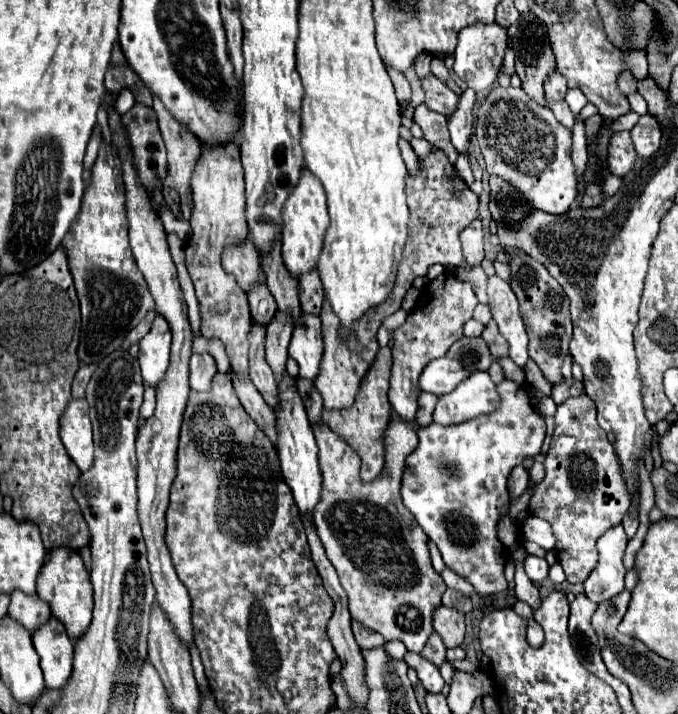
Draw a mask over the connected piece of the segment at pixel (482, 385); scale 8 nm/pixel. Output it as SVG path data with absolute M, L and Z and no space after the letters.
M476 372L468 380L460 382L454 392L440 396L434 410L434 422L440 426L454 426L468 422L480 414L490 414L498 406L500 394L490 374Z

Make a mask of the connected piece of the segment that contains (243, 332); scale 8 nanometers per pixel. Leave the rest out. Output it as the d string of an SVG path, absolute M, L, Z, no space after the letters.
M236 142L214 150L202 150L192 176L192 200L192 238L186 244L186 268L194 282L196 298L200 300L202 336L208 340L222 340L232 362L232 374L236 378L248 378L248 334L252 328L248 300L246 292L236 284L236 278L222 268L224 248L242 244L248 236L244 216L244 172Z

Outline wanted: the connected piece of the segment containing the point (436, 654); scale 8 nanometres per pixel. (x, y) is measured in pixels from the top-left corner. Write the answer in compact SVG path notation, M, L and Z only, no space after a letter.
M434 632L434 634L430 636L430 640L426 642L422 654L424 654L432 664L436 664L436 666L440 666L440 664L446 662L446 648L444 648L444 642L440 640L440 636L438 636L436 632Z

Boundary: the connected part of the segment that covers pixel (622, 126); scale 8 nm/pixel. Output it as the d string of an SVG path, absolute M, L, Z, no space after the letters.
M630 111L612 121L612 124L610 124L608 128L610 128L613 132L630 131L636 125L639 118L640 116L636 112Z

